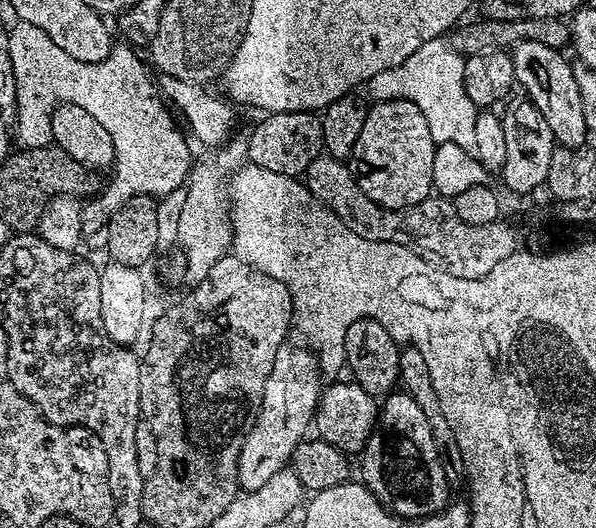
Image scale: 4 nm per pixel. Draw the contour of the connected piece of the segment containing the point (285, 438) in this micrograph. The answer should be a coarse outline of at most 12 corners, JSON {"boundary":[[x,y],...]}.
{"boundary":[[280,345],[238,479],[256,493],[309,436],[322,396],[311,348]]}

